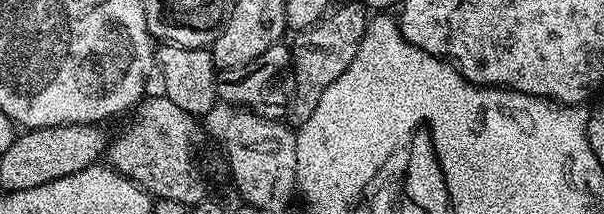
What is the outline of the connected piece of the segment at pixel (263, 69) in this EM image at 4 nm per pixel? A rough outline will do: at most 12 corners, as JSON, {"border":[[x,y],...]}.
{"border":[[280,42],[224,68],[215,94],[236,109],[288,115],[295,74]]}

